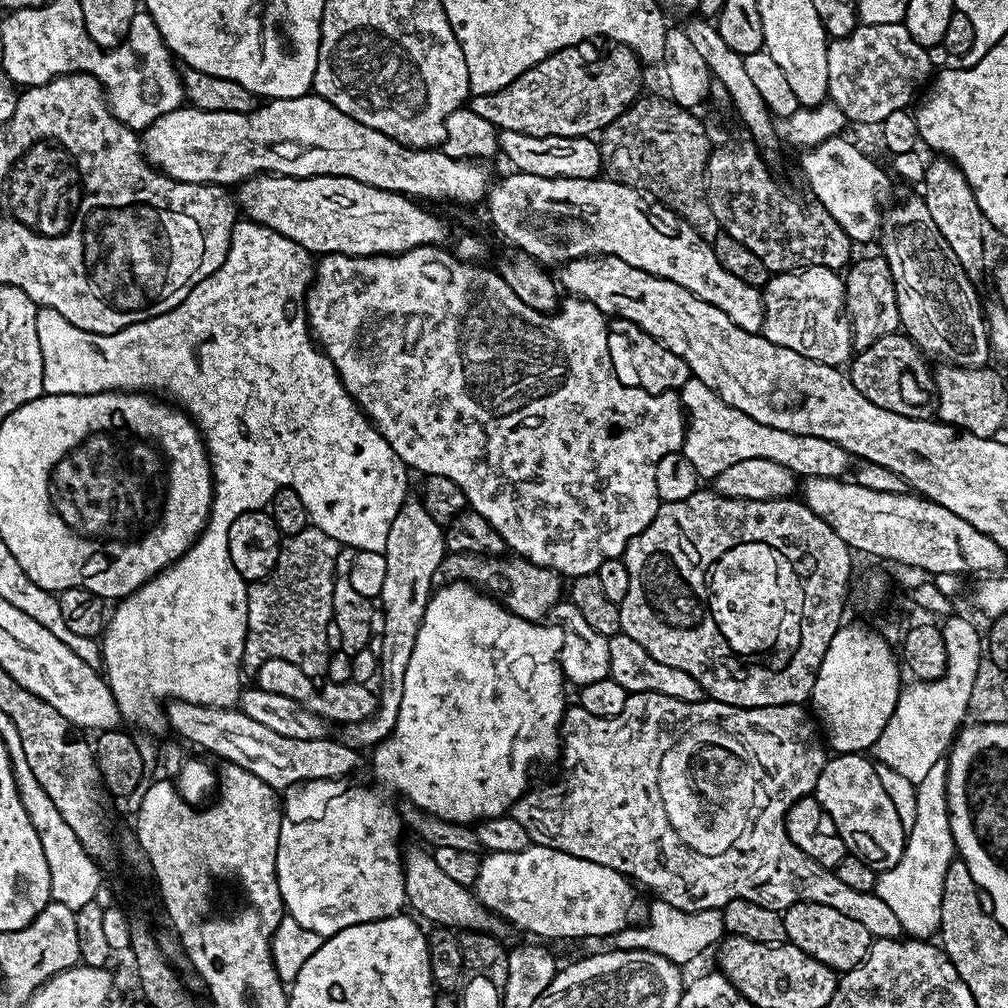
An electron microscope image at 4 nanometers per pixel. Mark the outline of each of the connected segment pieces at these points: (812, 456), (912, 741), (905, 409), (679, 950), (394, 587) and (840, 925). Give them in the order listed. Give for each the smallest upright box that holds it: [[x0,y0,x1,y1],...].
[[678,378,850,480],[874,614,982,786],[850,335,937,420],[610,899,724,966],[338,498,446,750],[783,902,874,974]]

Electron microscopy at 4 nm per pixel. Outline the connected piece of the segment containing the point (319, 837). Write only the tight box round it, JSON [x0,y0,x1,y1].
[276,788,408,938]

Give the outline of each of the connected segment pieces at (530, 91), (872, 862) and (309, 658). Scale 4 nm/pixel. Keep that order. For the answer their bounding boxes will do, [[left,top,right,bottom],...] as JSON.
[[468,45,642,137],[814,752,906,874],[245,526,341,676]]

